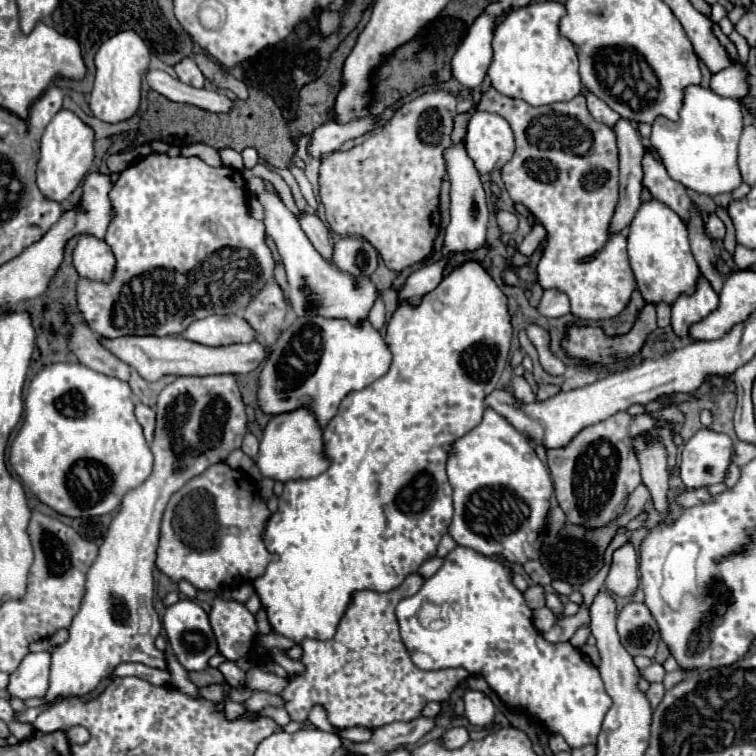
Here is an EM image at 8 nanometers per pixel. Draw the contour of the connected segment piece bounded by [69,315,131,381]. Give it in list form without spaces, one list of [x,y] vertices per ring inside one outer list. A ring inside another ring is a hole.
[[[71,315],[71,323],[73,333],[69,337],[69,347],[79,357],[79,361],[97,373],[117,377],[119,381],[129,381],[131,367],[115,357],[111,351],[107,351],[99,343],[99,337],[87,325],[83,325],[77,315]]]

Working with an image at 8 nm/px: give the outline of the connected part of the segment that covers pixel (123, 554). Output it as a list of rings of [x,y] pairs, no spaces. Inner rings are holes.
[[[209,375],[209,377],[177,377],[167,385],[155,405],[157,423],[155,439],[151,443],[151,453],[155,457],[153,471],[139,487],[131,489],[113,517],[105,543],[99,547],[99,557],[87,573],[87,593],[81,603],[81,611],[69,627],[67,643],[53,651],[51,659],[51,683],[45,701],[51,703],[55,697],[81,697],[93,691],[101,679],[107,679],[111,671],[123,661],[137,661],[149,667],[165,669],[163,651],[157,651],[155,639],[161,631],[161,621],[153,609],[153,567],[155,549],[159,541],[159,525],[167,501],[177,493],[187,481],[201,475],[215,463],[223,463],[231,451],[241,447],[247,433],[247,413],[233,375]]]

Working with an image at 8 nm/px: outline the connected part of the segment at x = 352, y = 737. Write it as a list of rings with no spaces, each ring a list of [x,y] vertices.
[[[353,727],[339,731],[342,739],[353,742],[365,742],[371,738],[371,730],[365,727]]]

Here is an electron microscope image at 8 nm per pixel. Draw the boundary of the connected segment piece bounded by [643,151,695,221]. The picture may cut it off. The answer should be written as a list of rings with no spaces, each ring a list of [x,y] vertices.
[[[647,151],[643,157],[643,187],[647,187],[657,201],[671,207],[681,221],[685,221],[689,205],[695,205],[695,201],[687,195],[687,189],[667,175],[665,165],[657,161],[651,151]]]

